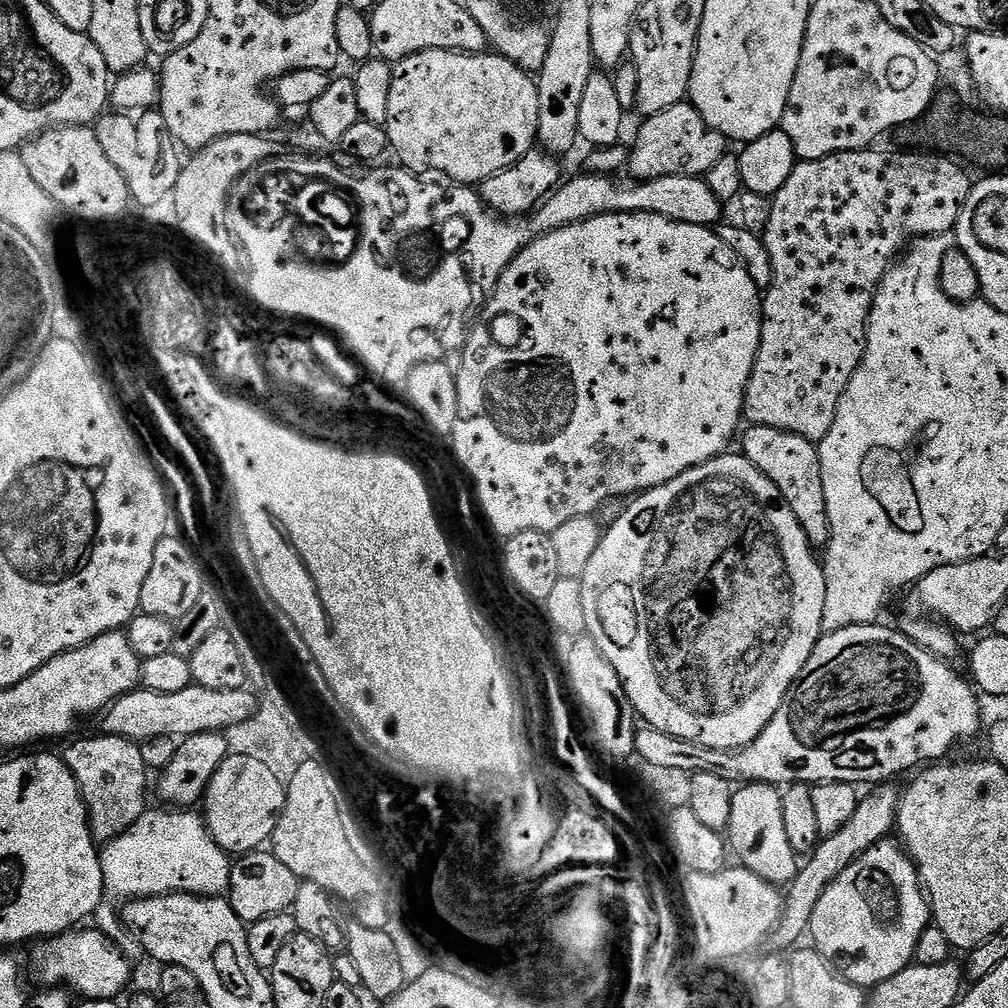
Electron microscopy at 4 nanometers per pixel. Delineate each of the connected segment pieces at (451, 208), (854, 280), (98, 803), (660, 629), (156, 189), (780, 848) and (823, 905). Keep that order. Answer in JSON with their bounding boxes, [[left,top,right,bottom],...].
[[370,178,485,284],[744,147,973,442],[62,734,150,842],[579,454,826,750],[94,110,182,210],[726,784,798,886],[810,838,930,990]]

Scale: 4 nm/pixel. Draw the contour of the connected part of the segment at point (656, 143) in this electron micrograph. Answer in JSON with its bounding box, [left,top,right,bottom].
[627,102,726,182]

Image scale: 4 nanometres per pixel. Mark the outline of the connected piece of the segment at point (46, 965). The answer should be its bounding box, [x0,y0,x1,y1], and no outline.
[32,930,133,1001]

